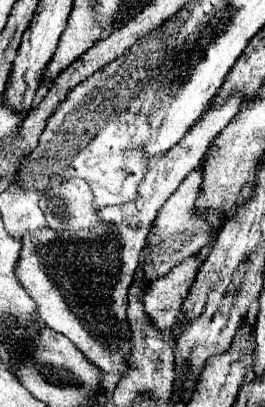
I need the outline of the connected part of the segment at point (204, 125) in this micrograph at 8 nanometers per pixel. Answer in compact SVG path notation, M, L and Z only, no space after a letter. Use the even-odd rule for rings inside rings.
M239 94L229 98L223 106L207 112L169 152L149 160L149 172L139 186L139 196L129 204L99 210L103 222L95 230L55 232L43 228L23 238L17 274L37 302L41 320L51 330L67 336L103 372L123 376L129 370L131 330L127 320L127 292L159 208L179 188L181 180L199 166L215 134L231 122L241 106L243 100Z

